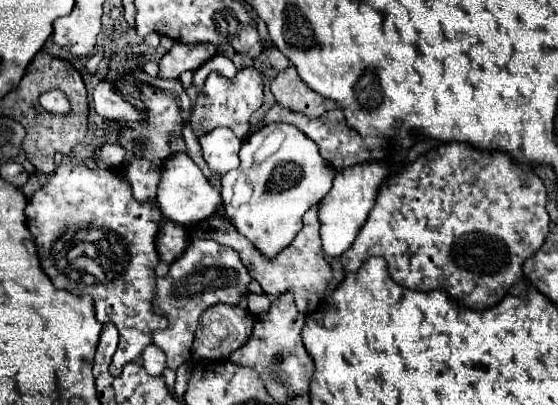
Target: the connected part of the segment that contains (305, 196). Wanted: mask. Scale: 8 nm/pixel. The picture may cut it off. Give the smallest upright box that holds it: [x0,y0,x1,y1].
[222,126,336,256]

